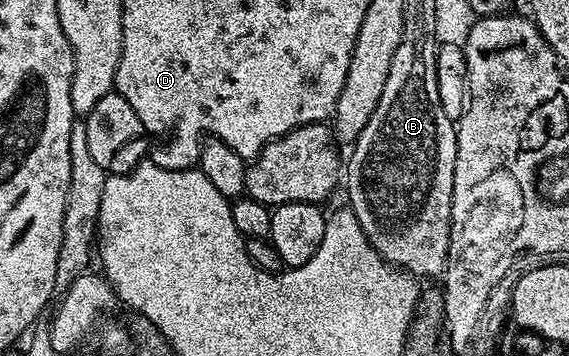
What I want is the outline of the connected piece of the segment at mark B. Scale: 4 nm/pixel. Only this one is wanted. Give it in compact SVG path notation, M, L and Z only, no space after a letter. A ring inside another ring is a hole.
M404 40L392 56L392 68L376 112L364 124L360 136L352 143L350 167L344 170L344 190L350 193L349 209L353 210L360 228L370 237L372 248L391 266L401 268L423 279L434 280L446 269L452 220L452 188L458 151L455 123L440 104L438 60L425 46Z

